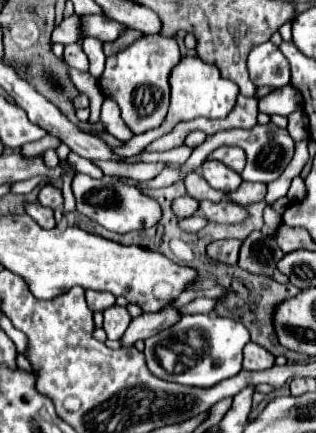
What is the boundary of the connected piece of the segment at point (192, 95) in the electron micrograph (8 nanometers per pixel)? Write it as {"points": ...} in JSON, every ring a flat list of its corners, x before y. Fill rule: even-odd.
{"points":[[197,55,195,57,181,57,179,65,171,69,169,85,171,85,171,105,169,105,169,113,167,113,165,121,153,131,147,131,143,135,133,135,121,147,111,147,113,153,117,153,117,157,125,159,125,157,139,155,151,141,167,135,181,121,191,121,191,119,197,119,197,117,207,117,207,119,227,117,229,111,235,105,237,95,239,95,239,89,237,89,237,85,233,81,223,79,215,65,209,65,209,63,201,61]]}

